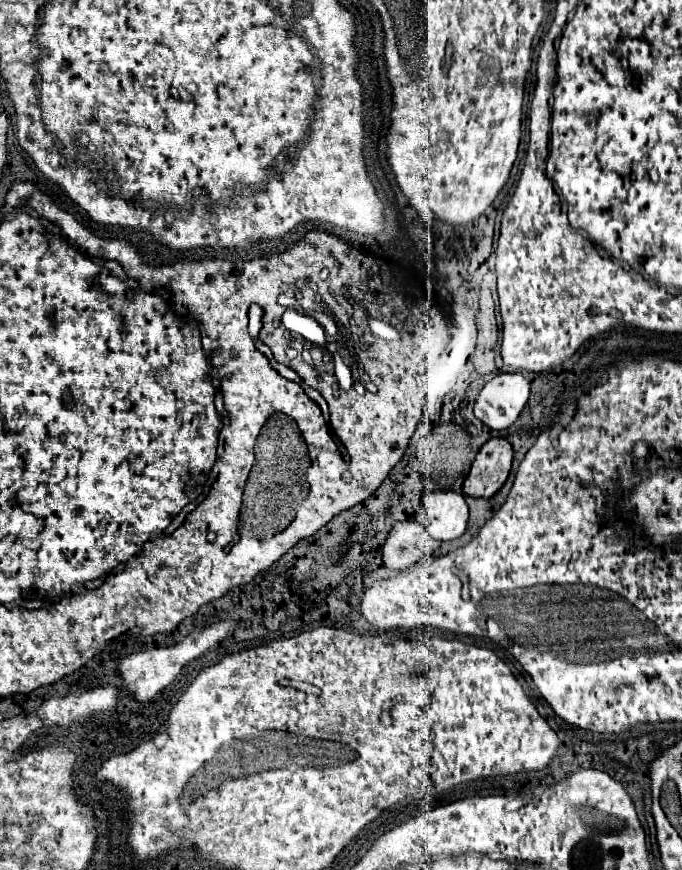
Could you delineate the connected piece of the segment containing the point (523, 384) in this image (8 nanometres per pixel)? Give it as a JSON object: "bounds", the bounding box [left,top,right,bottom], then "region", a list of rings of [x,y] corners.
{"bounds":[474,372,530,430],"region":[[[498,372],[474,400],[474,416],[492,430],[504,430],[516,422],[530,396],[530,382],[520,372]]]}

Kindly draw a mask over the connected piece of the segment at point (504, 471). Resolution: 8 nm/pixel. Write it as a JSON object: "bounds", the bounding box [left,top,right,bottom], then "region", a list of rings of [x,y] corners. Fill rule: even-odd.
{"bounds":[462,438,512,498],"region":[[[506,438],[488,440],[476,454],[462,492],[474,498],[494,496],[506,482],[512,468],[512,446]]]}

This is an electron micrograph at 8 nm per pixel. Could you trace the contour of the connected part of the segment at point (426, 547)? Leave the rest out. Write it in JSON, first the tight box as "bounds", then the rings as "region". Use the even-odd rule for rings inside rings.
{"bounds":[382,522,434,570],"region":[[[396,522],[382,546],[382,560],[392,570],[406,570],[422,554],[432,552],[432,544],[434,540],[420,522]]]}

